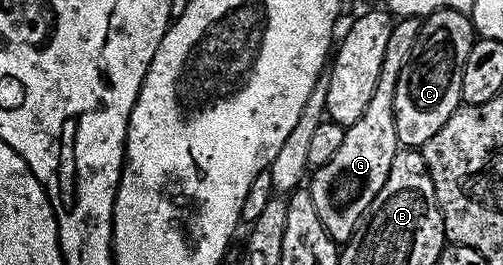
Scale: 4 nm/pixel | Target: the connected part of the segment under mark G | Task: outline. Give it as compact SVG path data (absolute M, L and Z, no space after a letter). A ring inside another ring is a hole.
M418 17L399 18L392 25L389 44L385 44L385 60L381 60L381 76L377 76L377 88L373 88L373 96L361 120L346 127L345 140L341 140L341 148L333 155L333 160L318 167L310 175L309 189L313 196L313 208L317 208L317 216L321 216L325 232L329 232L336 244L346 244L355 235L359 222L367 217L369 204L373 204L377 192L385 188L395 152L400 149L395 131L397 80L401 76L401 68L405 68L407 59L411 57L420 25Z

